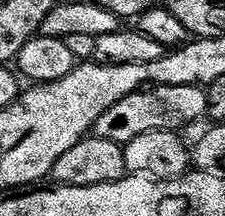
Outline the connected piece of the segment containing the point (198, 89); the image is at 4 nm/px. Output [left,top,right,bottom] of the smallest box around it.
[93,85,209,147]

